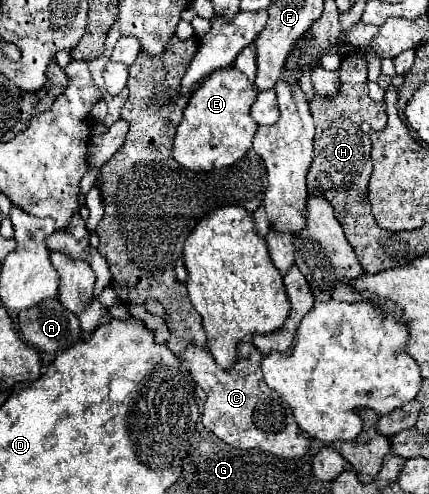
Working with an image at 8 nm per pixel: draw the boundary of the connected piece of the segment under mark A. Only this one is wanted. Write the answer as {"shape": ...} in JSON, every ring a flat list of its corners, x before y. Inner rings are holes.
{"shape":[[45,300,29,312,19,314,23,340,45,354,57,354,81,340,77,314,67,310,59,300]]}

